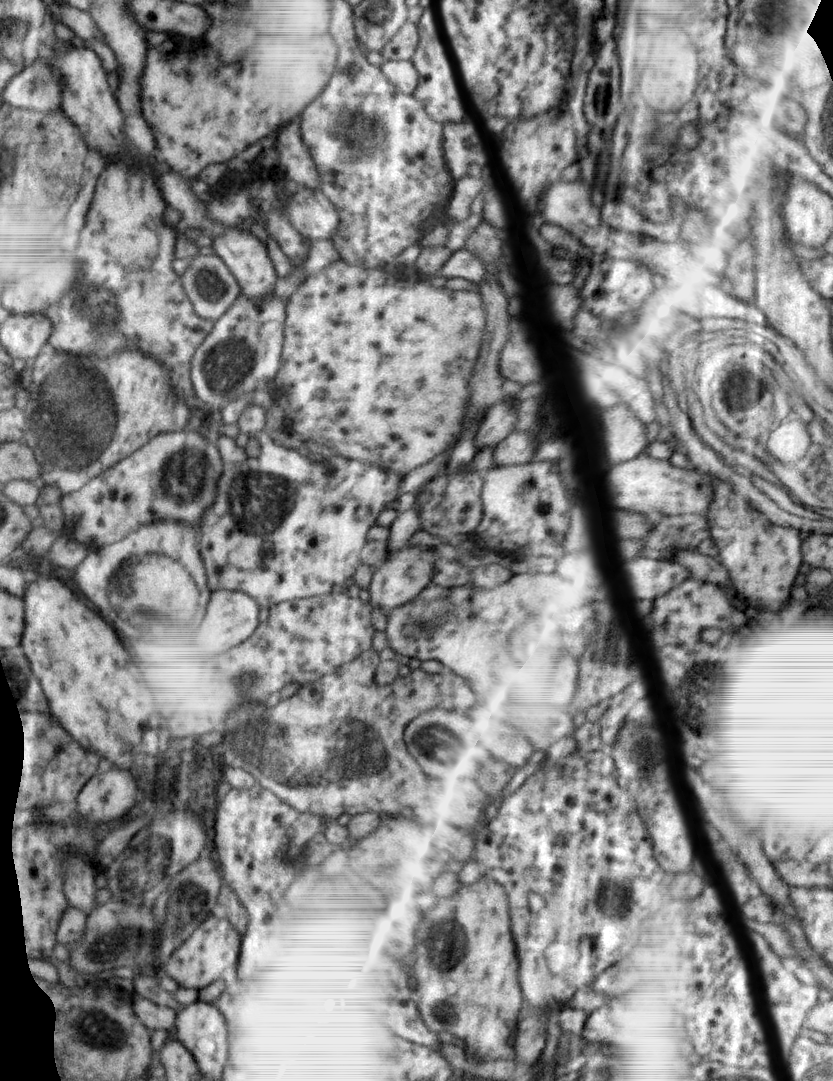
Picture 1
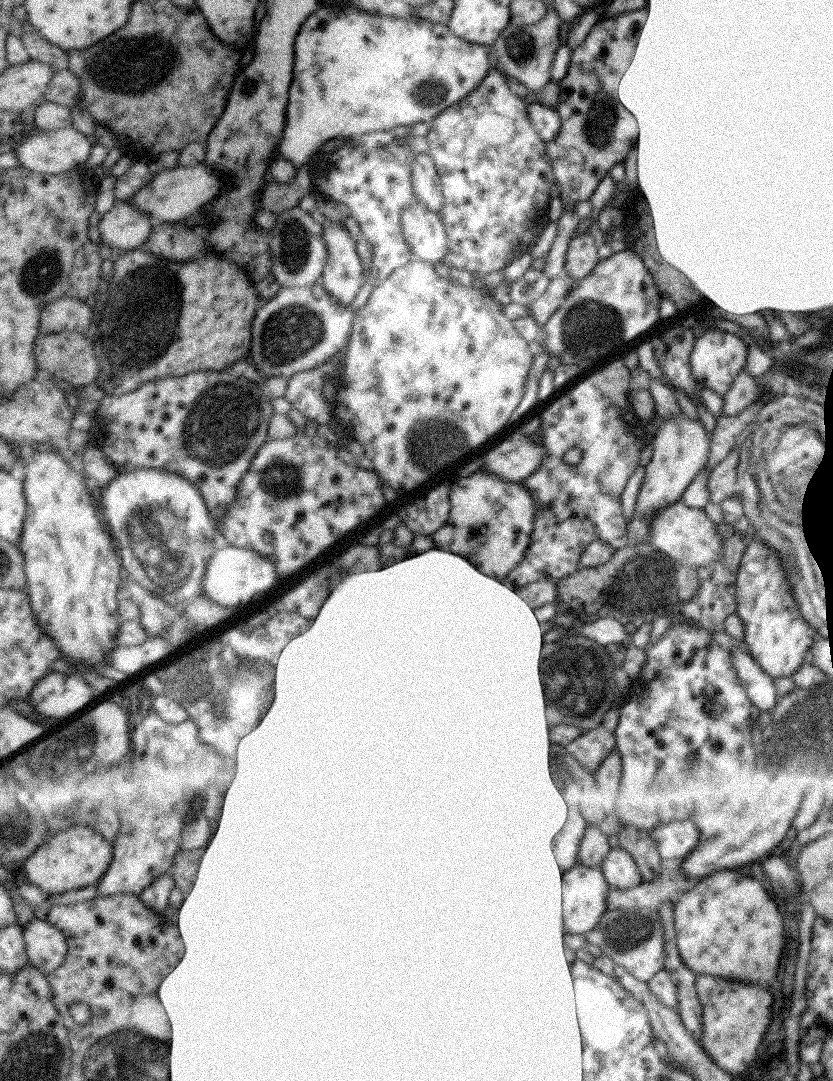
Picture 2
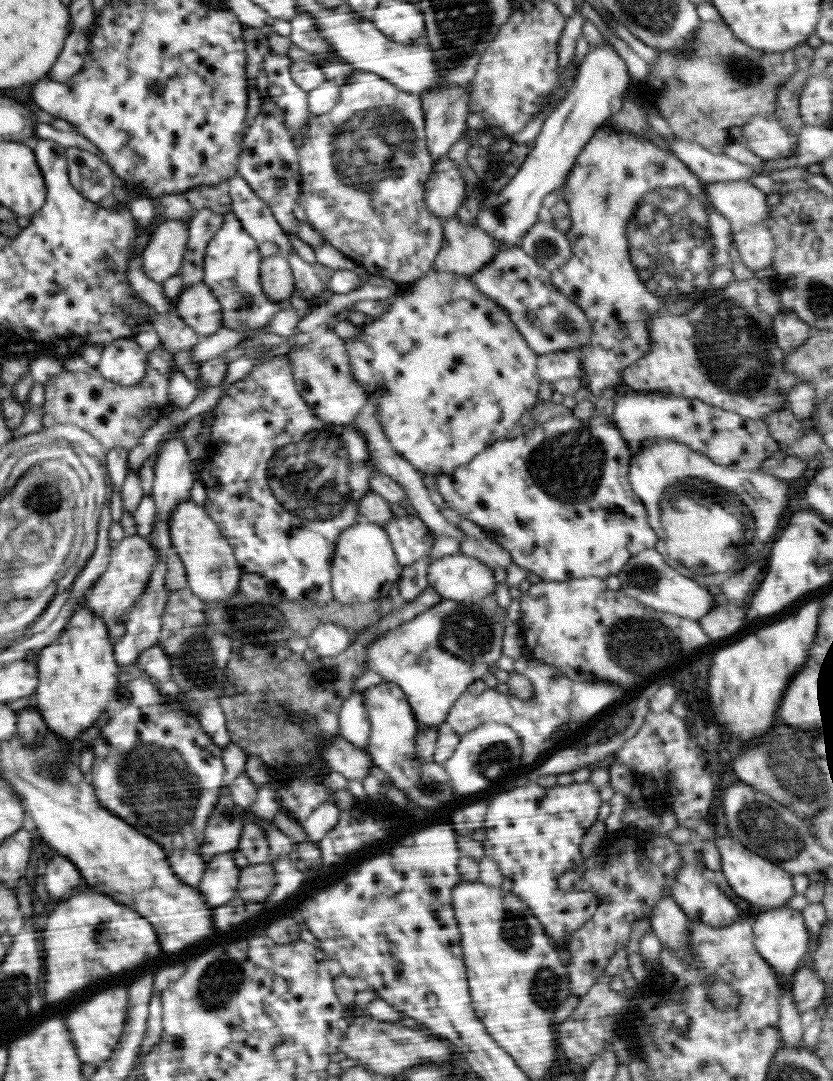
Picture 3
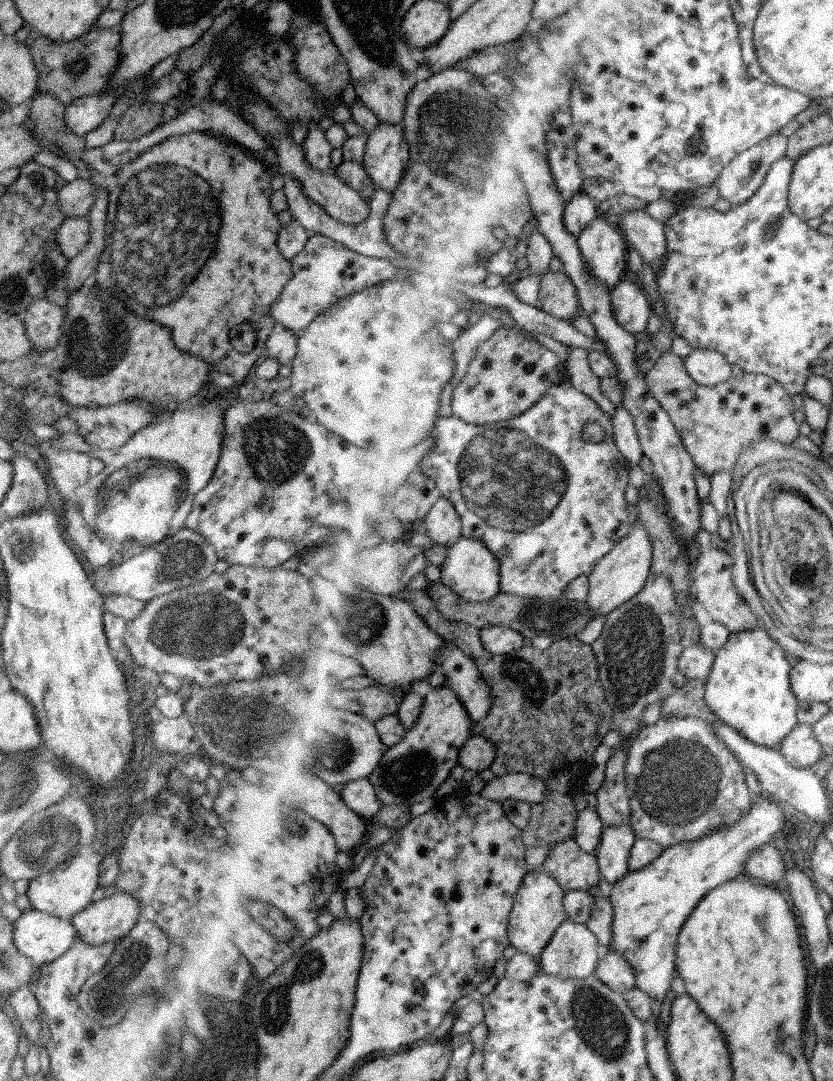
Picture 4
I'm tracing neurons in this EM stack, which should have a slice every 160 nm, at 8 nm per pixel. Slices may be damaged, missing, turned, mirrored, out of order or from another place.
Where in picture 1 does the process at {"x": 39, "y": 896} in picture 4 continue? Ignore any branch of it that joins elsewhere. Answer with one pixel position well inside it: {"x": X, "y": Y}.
{"x": 212, "y": 948}

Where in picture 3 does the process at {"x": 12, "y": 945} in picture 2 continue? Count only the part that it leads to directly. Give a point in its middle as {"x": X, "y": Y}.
{"x": 809, "y": 990}

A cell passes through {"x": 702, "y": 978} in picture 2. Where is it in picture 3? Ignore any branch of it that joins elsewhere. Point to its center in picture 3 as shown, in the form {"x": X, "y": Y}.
{"x": 95, "y": 1018}

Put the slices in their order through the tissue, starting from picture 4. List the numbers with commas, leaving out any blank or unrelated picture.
4, 3, 1, 2

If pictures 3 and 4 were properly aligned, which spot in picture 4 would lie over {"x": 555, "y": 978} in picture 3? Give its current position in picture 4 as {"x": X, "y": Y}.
{"x": 268, "y": 996}

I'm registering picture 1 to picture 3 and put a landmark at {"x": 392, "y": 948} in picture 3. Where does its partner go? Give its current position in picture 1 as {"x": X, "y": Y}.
{"x": 576, "y": 940}

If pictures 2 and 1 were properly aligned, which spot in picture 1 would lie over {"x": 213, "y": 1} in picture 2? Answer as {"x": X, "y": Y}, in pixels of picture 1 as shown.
{"x": 56, "y": 78}

